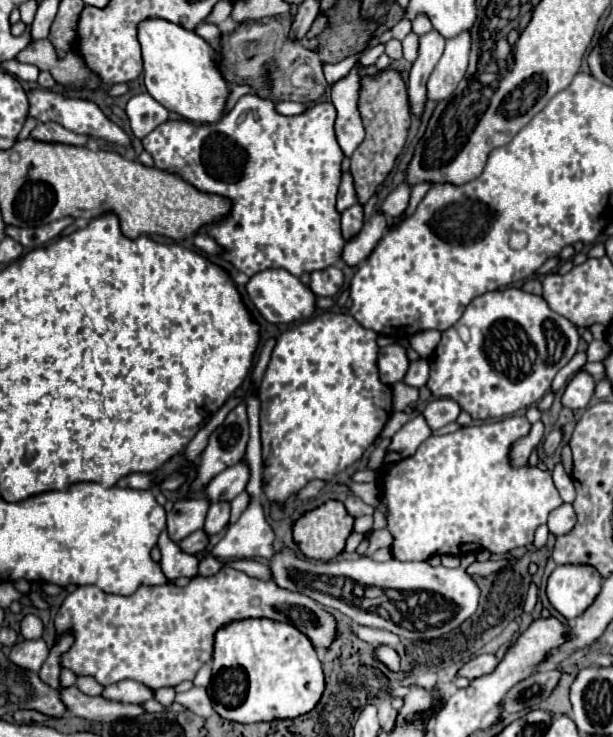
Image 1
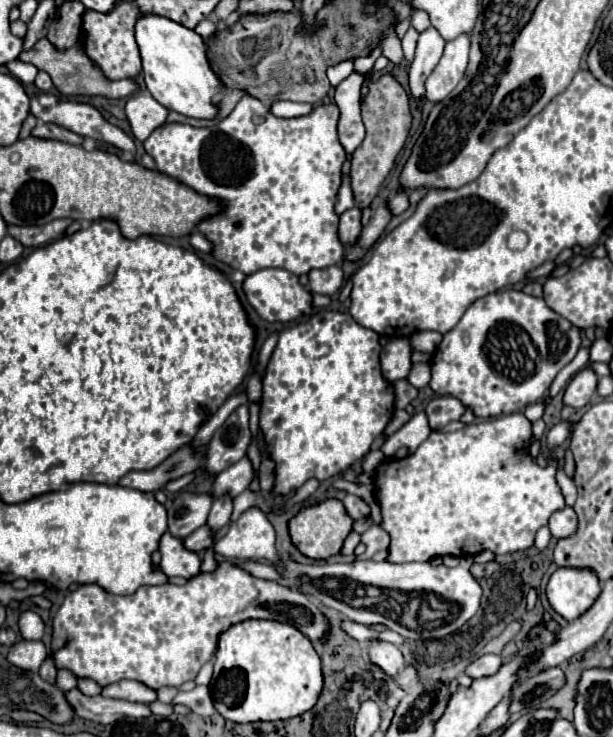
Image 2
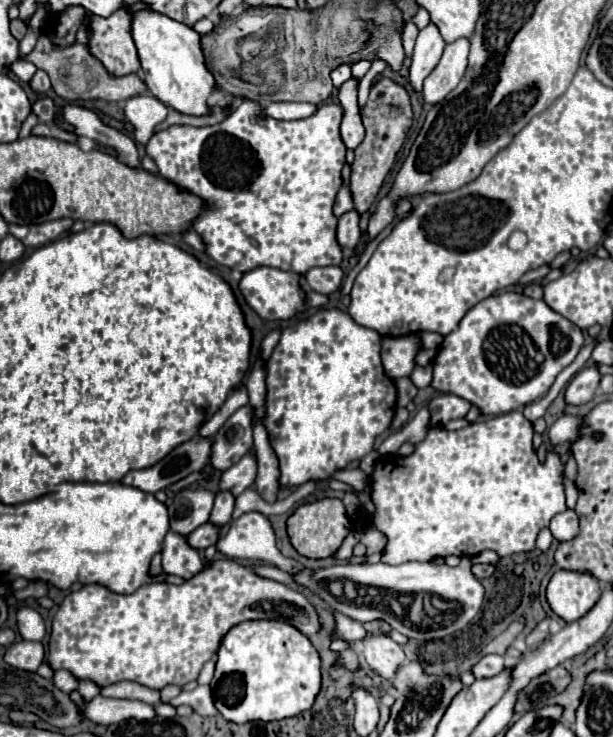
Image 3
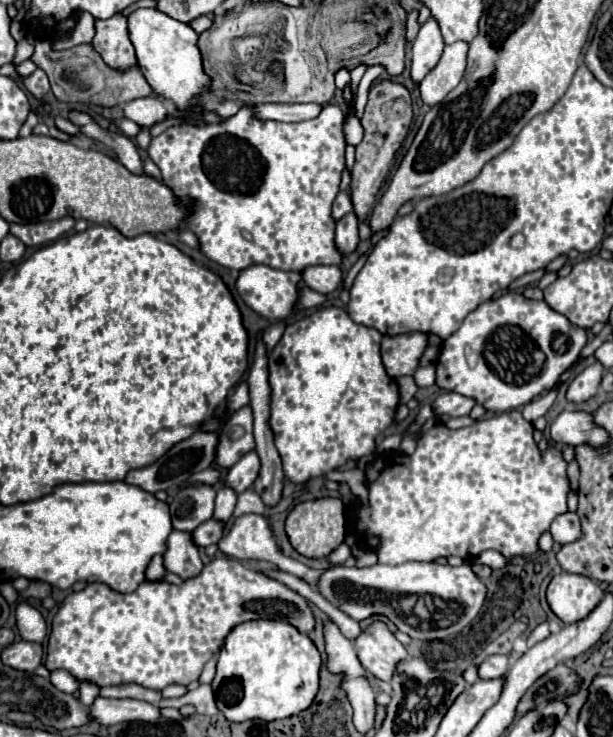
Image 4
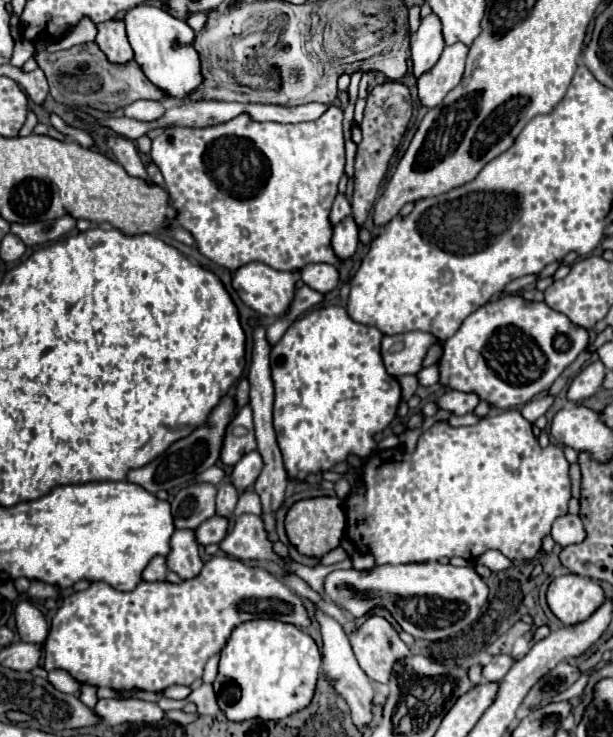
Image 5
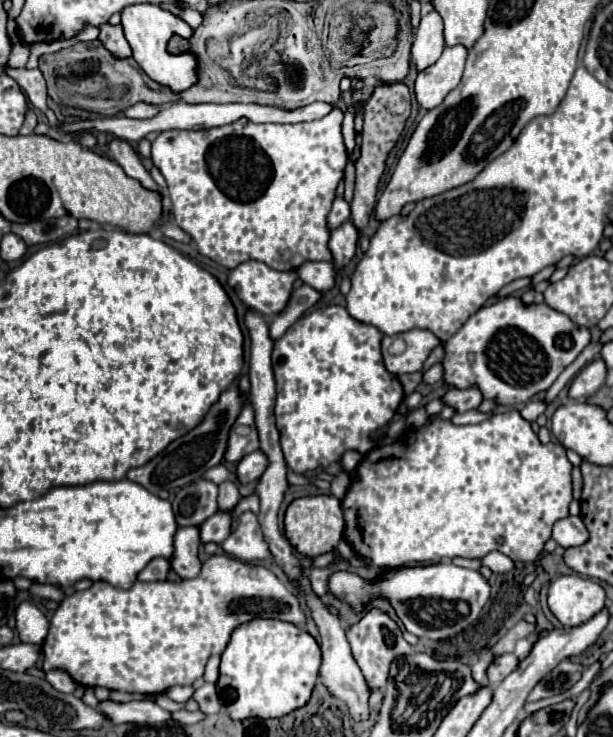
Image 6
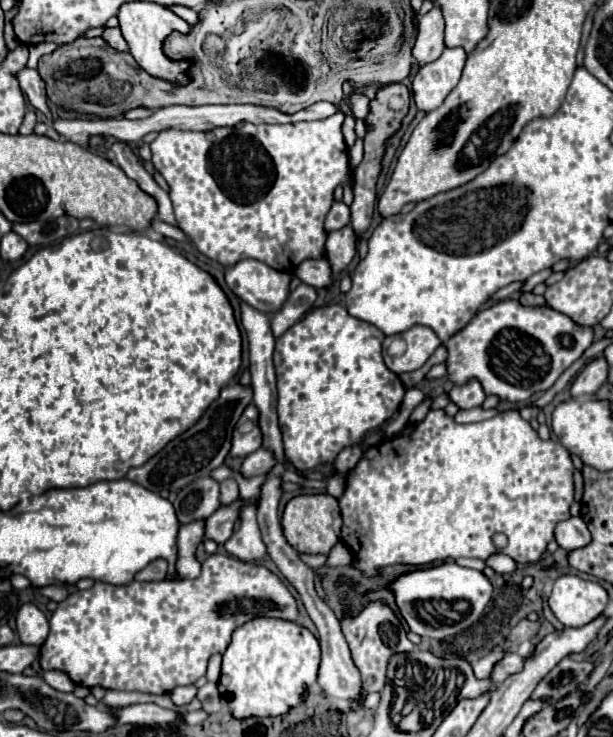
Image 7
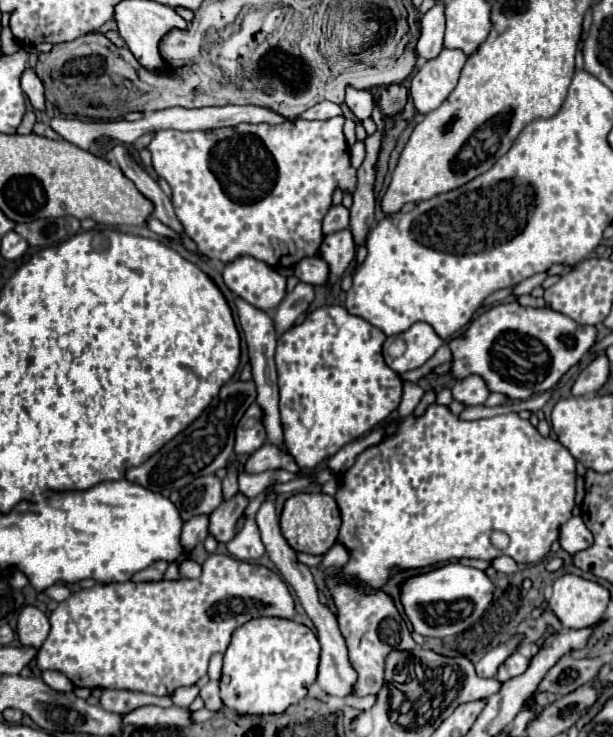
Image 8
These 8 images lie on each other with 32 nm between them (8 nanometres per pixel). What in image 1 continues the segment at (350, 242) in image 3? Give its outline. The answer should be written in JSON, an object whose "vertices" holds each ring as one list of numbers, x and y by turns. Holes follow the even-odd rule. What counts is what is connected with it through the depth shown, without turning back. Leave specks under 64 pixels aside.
{"vertices":[[354,204,348,210,342,212,342,236,344,240,350,240,364,224,364,210,362,204]]}

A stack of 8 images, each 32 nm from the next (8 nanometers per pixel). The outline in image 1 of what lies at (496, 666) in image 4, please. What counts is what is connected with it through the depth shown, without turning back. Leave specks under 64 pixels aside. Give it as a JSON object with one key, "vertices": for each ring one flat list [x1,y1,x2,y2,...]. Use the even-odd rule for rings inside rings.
{"vertices":[[482,654,482,656,476,656,474,660,470,660,468,664,464,664,460,670,458,670,458,676,464,676,468,680,474,680,478,676,484,676,488,672,492,672,492,668,496,666,496,658,494,654]]}

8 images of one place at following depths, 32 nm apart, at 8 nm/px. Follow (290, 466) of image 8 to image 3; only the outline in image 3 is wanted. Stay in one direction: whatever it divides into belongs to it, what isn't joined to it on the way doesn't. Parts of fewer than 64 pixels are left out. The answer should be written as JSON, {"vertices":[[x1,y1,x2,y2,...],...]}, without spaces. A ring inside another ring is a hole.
{"vertices":[[246,454,240,462,236,462,234,466,230,466,228,470,224,470,218,478,218,490,220,492,232,492,232,496,242,494,246,488,250,488,256,480,256,460]]}

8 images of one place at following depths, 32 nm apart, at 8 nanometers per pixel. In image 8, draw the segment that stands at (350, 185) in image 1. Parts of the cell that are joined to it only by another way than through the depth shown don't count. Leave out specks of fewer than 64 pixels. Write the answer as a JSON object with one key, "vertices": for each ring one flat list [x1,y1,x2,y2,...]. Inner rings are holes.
{"vertices":[[342,204,332,206,328,210,328,214,324,216,324,226,322,226,324,234,332,234,332,232,348,228,348,218,350,218,350,212,346,206,342,206]]}

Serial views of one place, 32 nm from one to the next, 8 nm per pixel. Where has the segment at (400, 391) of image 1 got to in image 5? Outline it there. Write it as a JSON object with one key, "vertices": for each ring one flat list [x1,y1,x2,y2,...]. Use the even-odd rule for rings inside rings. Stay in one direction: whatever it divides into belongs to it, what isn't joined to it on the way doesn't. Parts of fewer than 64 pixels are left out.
{"vertices":[[400,376,398,382,402,384,402,402,408,402,418,388,418,380,416,376]]}

